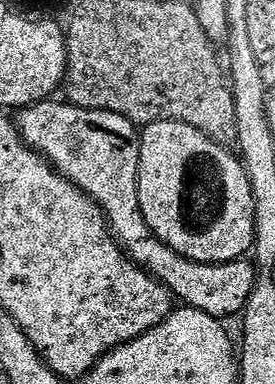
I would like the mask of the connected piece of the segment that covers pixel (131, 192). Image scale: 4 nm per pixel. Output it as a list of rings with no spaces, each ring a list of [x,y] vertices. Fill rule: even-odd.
[[[47,100],[37,102],[35,106],[27,106],[17,115],[16,125],[22,134],[22,140],[31,150],[38,151],[63,178],[67,178],[73,186],[78,186],[83,193],[102,209],[119,246],[126,257],[142,267],[146,273],[167,286],[175,299],[182,301],[183,307],[199,310],[219,320],[227,320],[241,315],[248,300],[252,296],[256,266],[253,261],[236,262],[191,262],[177,254],[171,246],[166,246],[148,228],[144,220],[144,212],[140,208],[138,195],[138,169],[140,168],[140,134],[133,122],[122,114],[113,114],[103,110],[85,110],[79,106],[71,106],[69,101]]]

